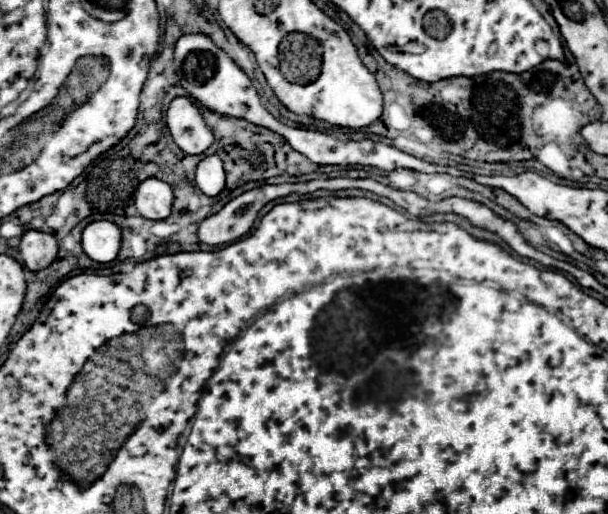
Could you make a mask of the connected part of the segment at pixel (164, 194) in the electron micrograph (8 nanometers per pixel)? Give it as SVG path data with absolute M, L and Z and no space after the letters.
M158 178L144 180L134 194L134 206L136 206L138 214L144 218L150 218L150 220L168 218L172 200L174 200L172 188Z

